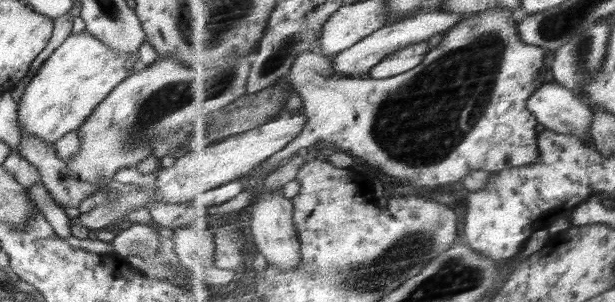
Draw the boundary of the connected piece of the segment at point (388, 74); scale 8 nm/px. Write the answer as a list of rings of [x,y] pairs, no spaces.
[[[425,41],[406,46],[396,53],[391,53],[389,57],[372,69],[369,73],[370,78],[391,79],[399,74],[410,73],[411,70],[421,66],[426,61],[426,57],[432,49],[432,47],[429,47],[429,41]]]

